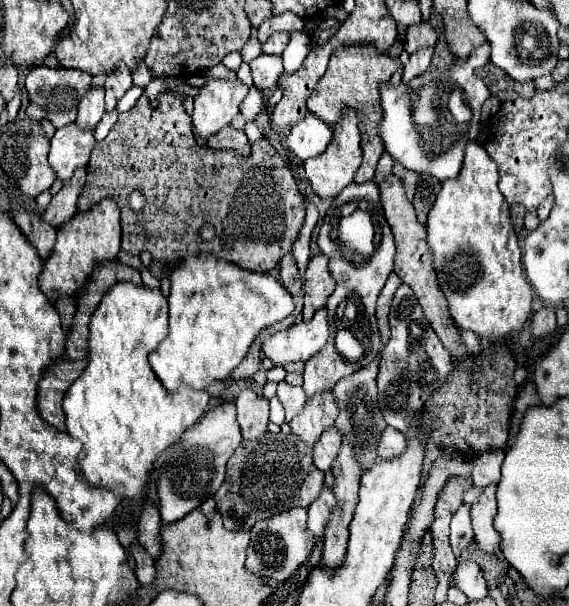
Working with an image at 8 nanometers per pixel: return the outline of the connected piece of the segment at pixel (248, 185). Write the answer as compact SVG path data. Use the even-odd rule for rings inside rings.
M163 92L155 100L141 96L129 112L119 114L109 136L93 146L87 162L87 184L79 196L77 208L81 212L89 210L105 196L113 198L121 208L123 250L139 256L145 248L153 254L153 260L171 264L177 264L187 254L195 256L207 252L247 270L269 272L287 252L291 252L291 246L305 222L305 198L297 188L289 164L279 156L271 142L267 138L253 142L249 156L241 156L235 150L211 150L197 144L191 134L187 112L183 110L183 98L175 92ZM135 188L139 188L147 200L143 216L135 214L127 204L127 196ZM203 224L215 228L215 240L203 242L199 238Z

